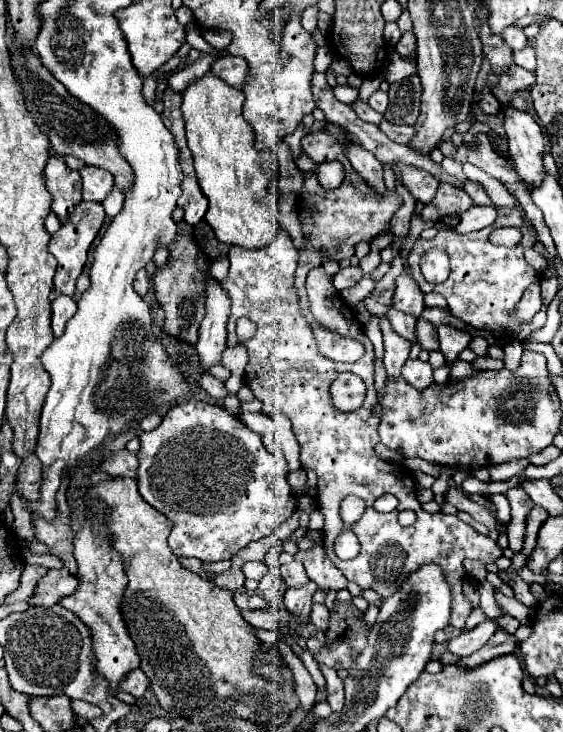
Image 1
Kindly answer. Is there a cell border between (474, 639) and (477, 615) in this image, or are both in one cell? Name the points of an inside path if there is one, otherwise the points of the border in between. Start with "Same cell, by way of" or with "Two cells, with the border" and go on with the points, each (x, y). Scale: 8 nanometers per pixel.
Two cells, with the border (463, 631), (468, 632), (469, 630), (473, 630), (475, 626), (478, 626), (479, 624), (485, 622), (485, 620), (489, 619)

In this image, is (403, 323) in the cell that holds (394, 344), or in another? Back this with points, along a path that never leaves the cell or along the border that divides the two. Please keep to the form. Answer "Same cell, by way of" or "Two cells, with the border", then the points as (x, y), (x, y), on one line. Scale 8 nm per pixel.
Two cells, with the border (386, 316), (394, 331), (399, 336), (413, 343)

